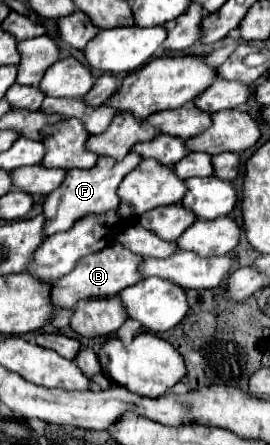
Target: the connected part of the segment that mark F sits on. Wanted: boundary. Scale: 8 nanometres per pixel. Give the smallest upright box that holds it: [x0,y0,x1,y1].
[42,154,140,236]

